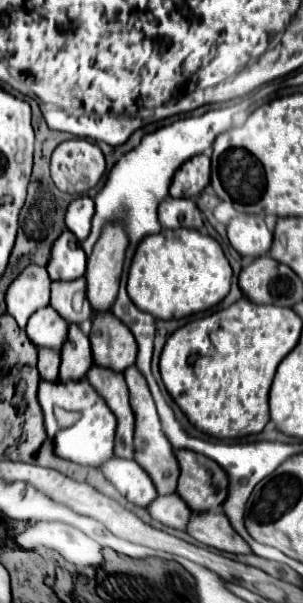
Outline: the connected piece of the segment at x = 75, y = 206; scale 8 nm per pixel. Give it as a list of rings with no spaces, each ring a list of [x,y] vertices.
[[[89,196],[77,198],[69,204],[67,214],[65,214],[65,224],[77,236],[79,242],[83,242],[89,236],[93,214],[95,214],[95,206]]]

